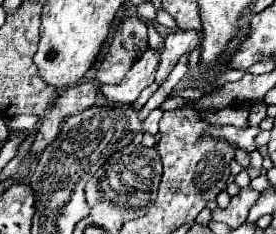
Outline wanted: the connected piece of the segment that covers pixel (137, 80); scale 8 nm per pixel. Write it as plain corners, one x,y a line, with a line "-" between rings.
149,50
147,54
141,56
139,62
133,64
133,68
125,74
125,78
119,84
101,84
99,90
109,102
131,104
149,84
153,84
157,68
159,68
159,54
155,50

